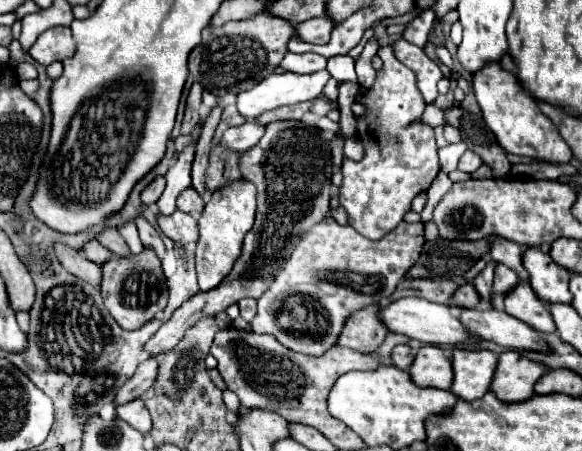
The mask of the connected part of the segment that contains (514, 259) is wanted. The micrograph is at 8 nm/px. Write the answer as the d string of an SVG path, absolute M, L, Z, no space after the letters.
M496 235L488 237L488 243L490 243L490 253L488 255L490 255L492 261L500 261L500 263L512 267L520 275L520 279L528 281L528 273L522 267L522 251L524 251L524 247L520 247L518 243L512 243L508 239L496 237Z

